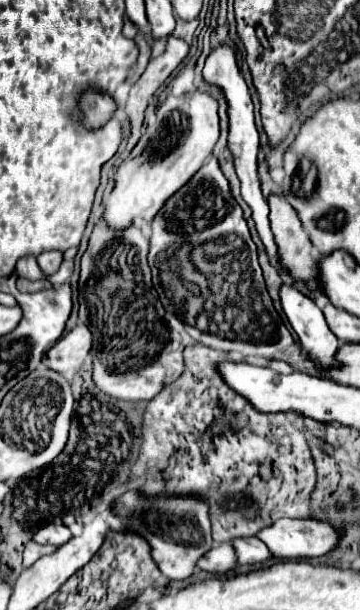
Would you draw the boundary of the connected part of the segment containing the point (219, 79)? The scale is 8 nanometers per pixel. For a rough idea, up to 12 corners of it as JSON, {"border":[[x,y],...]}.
{"border":[[228,46],[206,58],[204,82],[228,104],[228,148],[242,198],[284,284],[256,170],[258,130],[248,86]]}

